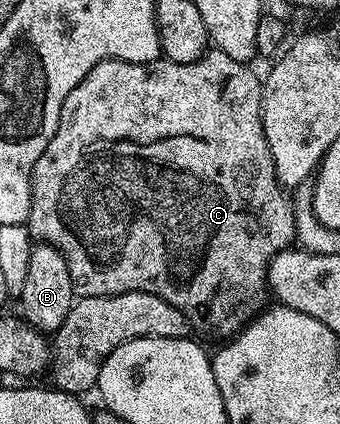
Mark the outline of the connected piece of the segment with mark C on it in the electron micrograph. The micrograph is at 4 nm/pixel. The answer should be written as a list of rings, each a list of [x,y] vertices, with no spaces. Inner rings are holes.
[[[216,48],[210,49],[202,58],[195,60],[191,64],[175,64],[168,60],[124,62],[118,58],[104,58],[102,62],[95,64],[91,68],[91,72],[87,72],[87,76],[83,76],[83,80],[79,84],[75,84],[75,88],[71,88],[67,100],[63,100],[61,105],[61,115],[59,116],[59,124],[57,125],[55,136],[47,144],[43,156],[39,156],[39,160],[33,166],[33,203],[29,209],[27,229],[30,238],[53,246],[65,257],[67,260],[67,272],[71,272],[73,289],[80,297],[111,296],[112,294],[126,294],[136,290],[147,292],[151,296],[159,296],[163,300],[167,300],[167,304],[175,304],[175,308],[179,308],[179,312],[183,312],[183,316],[187,316],[190,327],[196,333],[198,330],[199,333],[206,334],[209,338],[221,338],[220,340],[228,340],[240,334],[258,314],[266,309],[267,303],[265,301],[270,301],[271,298],[269,265],[280,250],[288,250],[294,245],[296,239],[296,217],[293,215],[293,204],[290,195],[287,193],[286,187],[282,186],[281,181],[277,178],[275,160],[271,156],[271,148],[267,144],[267,136],[263,132],[263,124],[261,123],[263,82],[259,74],[257,78],[256,72],[252,70],[253,68],[252,65],[239,60],[231,60],[231,56],[227,56],[222,50]]]

